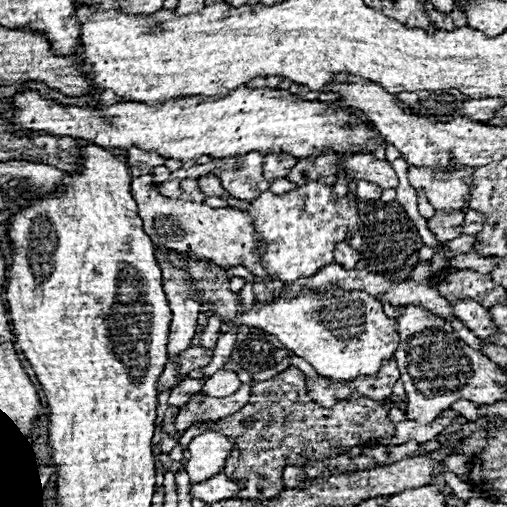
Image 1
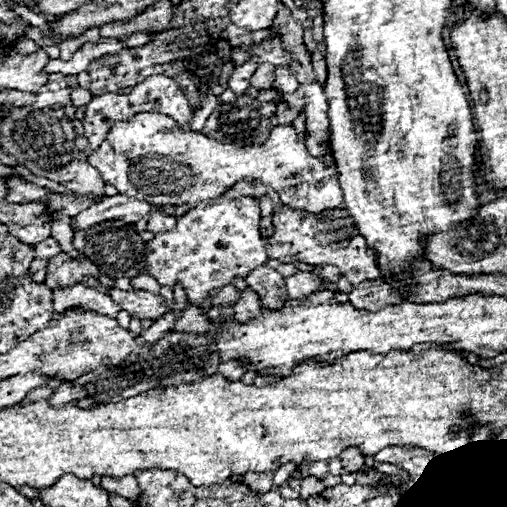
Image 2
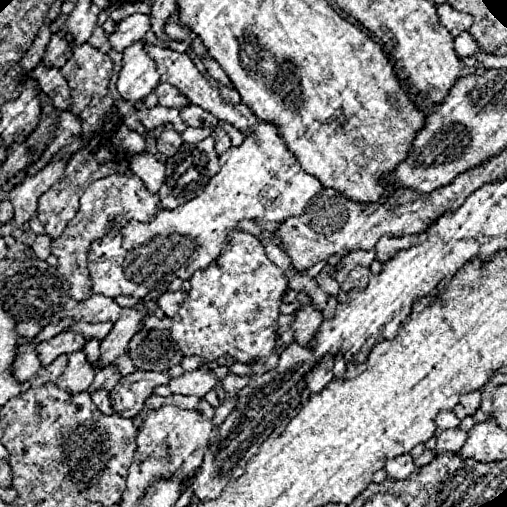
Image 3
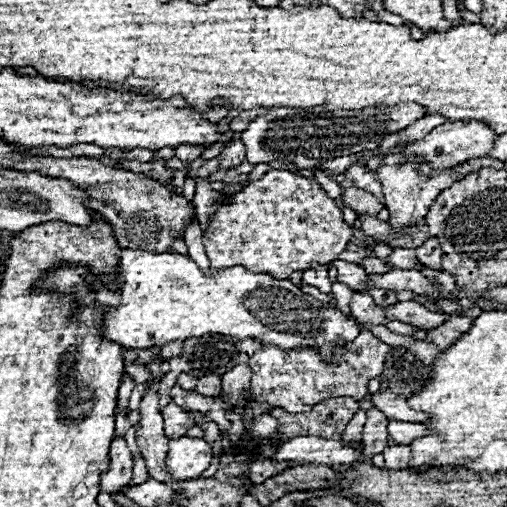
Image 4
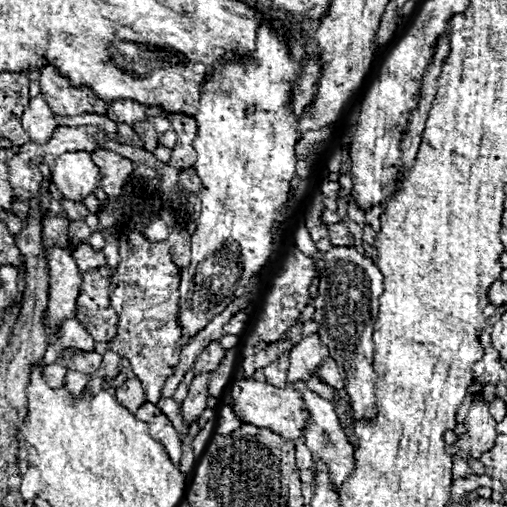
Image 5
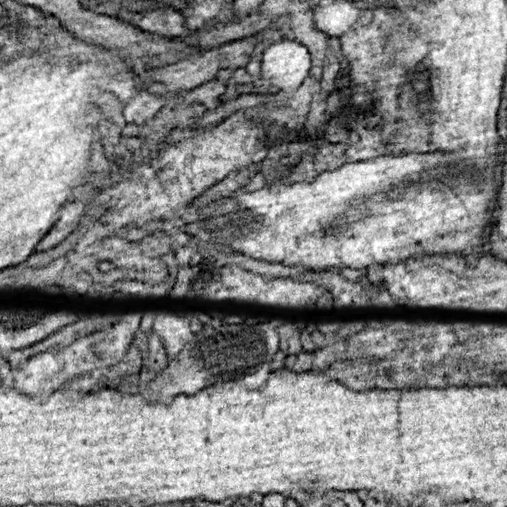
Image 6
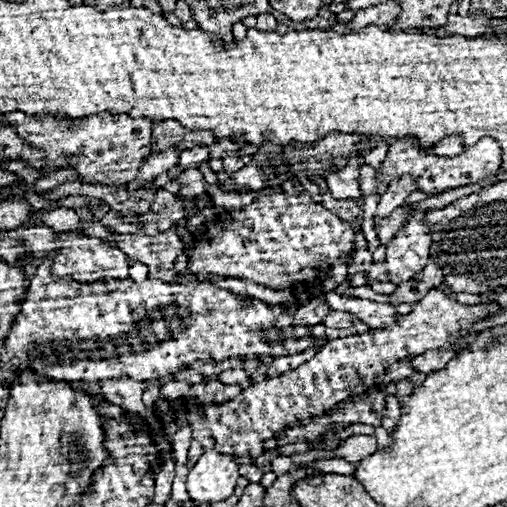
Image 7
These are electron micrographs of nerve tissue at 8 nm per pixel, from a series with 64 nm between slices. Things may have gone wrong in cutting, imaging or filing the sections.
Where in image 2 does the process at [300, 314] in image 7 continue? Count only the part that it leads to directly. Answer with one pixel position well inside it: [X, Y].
[157, 221]

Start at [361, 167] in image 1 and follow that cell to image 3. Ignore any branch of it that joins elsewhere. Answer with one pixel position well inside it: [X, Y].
[198, 381]

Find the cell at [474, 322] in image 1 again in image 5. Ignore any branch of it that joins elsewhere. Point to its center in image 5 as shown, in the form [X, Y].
[194, 404]

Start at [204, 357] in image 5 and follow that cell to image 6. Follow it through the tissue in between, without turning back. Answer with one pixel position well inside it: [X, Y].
[163, 244]

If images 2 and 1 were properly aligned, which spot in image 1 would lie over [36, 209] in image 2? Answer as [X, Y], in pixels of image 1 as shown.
[453, 288]

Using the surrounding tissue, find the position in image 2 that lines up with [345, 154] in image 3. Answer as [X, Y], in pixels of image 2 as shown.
[382, 192]

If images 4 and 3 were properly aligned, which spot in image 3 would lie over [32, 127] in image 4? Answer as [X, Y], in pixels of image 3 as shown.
[477, 212]

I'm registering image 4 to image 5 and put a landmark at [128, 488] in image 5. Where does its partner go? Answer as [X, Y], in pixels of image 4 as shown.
[496, 366]

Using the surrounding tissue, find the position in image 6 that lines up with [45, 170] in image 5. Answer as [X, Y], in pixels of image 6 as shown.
[283, 31]

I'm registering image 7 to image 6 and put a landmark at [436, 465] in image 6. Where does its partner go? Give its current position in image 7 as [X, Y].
[98, 45]

